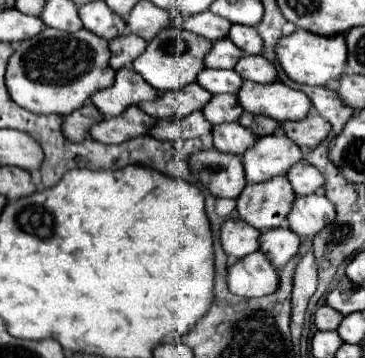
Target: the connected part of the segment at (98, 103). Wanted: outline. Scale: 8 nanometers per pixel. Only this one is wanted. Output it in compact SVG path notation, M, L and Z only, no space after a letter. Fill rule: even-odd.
M122 68L116 72L114 84L110 88L94 92L90 102L100 110L104 118L110 118L110 116L122 114L126 106L138 104L142 100L154 100L156 96L158 92L146 80L142 80L140 74L136 74L134 70Z

